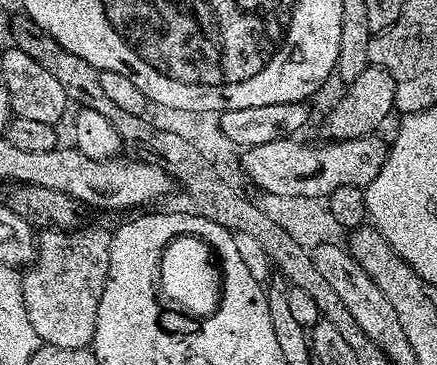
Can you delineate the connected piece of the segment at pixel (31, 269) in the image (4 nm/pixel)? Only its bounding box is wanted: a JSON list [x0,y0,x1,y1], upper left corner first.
[20,227,112,348]

